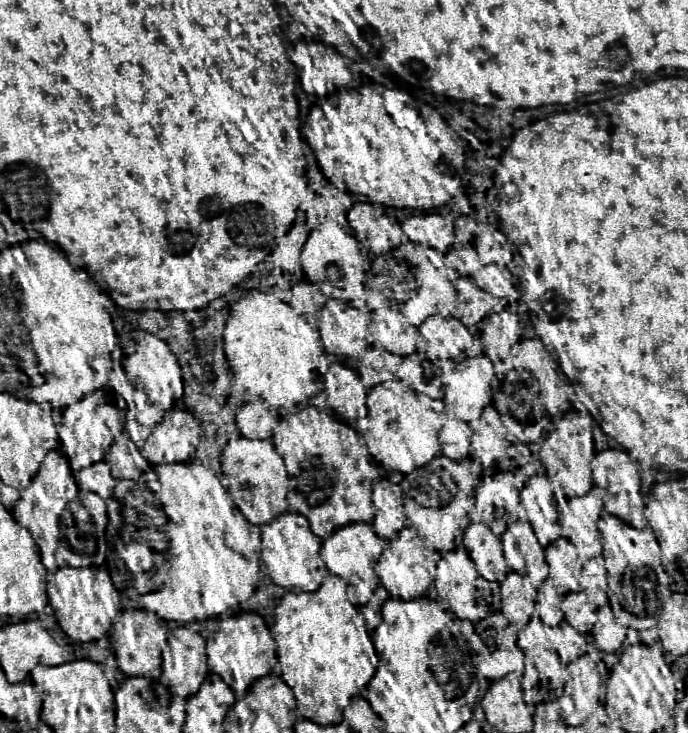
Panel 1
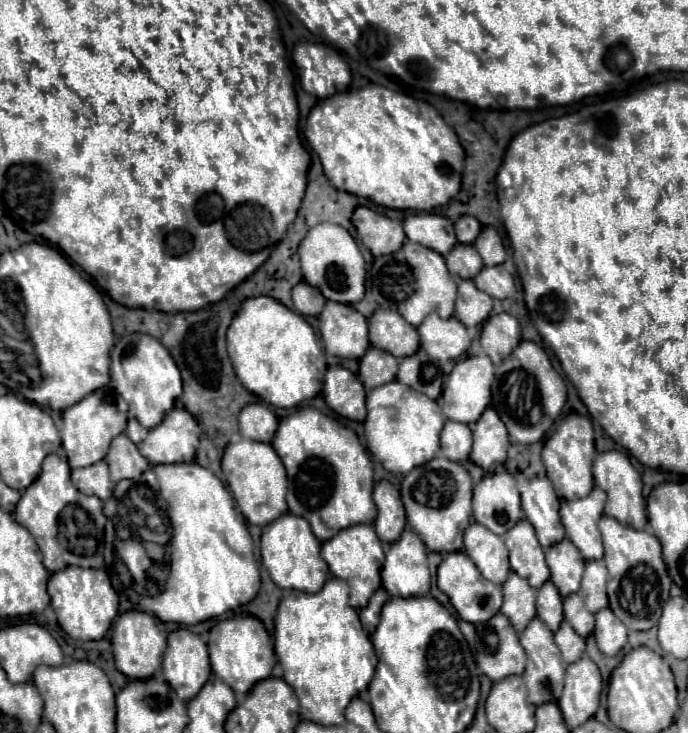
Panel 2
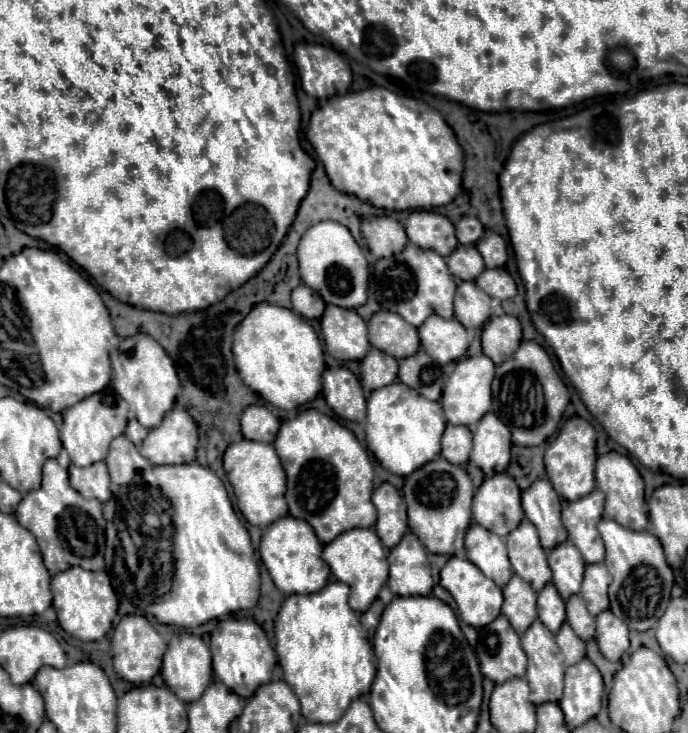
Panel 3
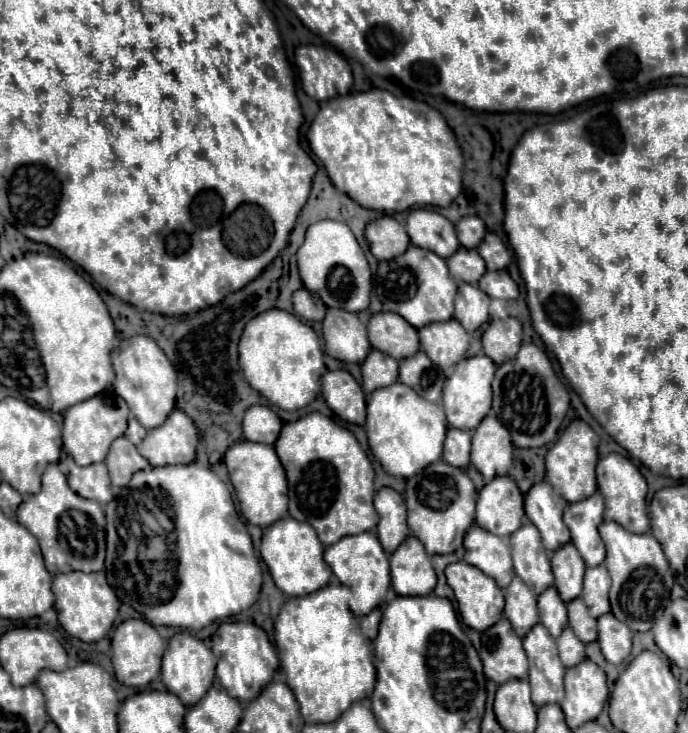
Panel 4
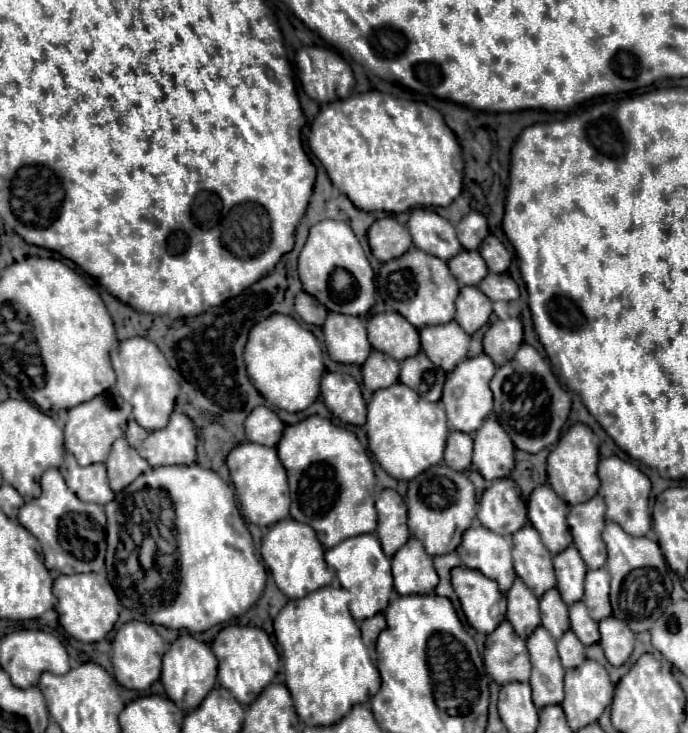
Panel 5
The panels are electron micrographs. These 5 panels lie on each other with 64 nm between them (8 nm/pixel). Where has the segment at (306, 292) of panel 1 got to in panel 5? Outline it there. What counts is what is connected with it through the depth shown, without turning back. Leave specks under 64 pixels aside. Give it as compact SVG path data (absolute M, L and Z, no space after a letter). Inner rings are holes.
M300 292L296 296L294 308L306 324L314 324L314 326L322 326L328 316L328 310L324 310L324 306L320 306L320 302L316 302L316 298L312 298L310 294L304 294L304 292Z

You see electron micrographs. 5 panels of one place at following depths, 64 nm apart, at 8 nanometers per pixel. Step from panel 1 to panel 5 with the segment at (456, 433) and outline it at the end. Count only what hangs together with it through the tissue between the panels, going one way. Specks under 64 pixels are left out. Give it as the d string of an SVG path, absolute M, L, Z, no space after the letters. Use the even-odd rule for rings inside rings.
M448 434L448 444L444 452L444 464L456 472L464 472L472 464L472 438L470 434Z

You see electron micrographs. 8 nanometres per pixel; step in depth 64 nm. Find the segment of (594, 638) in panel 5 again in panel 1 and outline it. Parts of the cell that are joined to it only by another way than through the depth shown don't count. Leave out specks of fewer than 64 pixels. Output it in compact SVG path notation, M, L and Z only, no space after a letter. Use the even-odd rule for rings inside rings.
M582 592L576 594L566 594L562 600L562 610L564 610L564 620L578 632L578 634L588 634L592 632L596 624L596 614L588 606L586 598Z

